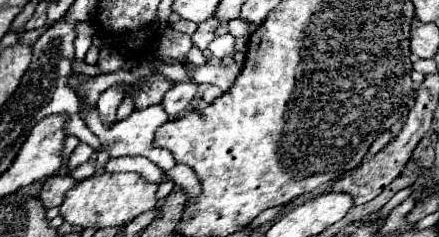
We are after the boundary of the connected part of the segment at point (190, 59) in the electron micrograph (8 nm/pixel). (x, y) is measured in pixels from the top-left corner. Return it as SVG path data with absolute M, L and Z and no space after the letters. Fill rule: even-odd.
M191 47L191 51L187 53L187 57L185 57L185 61L183 61L185 67L201 67L201 65L205 65L205 63L207 63L207 59L203 57L203 53L201 53L197 47Z

